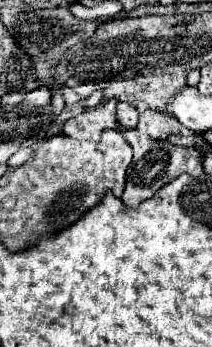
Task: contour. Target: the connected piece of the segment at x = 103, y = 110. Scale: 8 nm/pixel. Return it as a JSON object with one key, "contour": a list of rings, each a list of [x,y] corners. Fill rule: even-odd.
{"contour":[[[112,98],[101,106],[87,108],[83,114],[73,116],[65,122],[63,134],[75,140],[99,142],[103,130],[121,130],[117,122],[117,100]]]}

